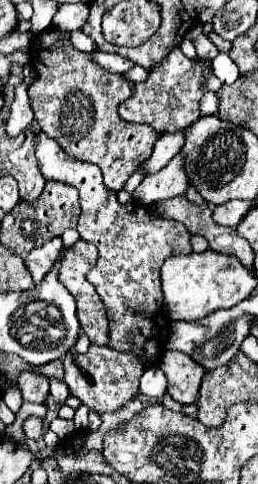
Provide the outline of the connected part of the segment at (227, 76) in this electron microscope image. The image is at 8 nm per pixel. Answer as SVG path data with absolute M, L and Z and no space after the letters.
M221 52L212 60L212 68L223 84L231 85L240 76L237 65L226 53Z

